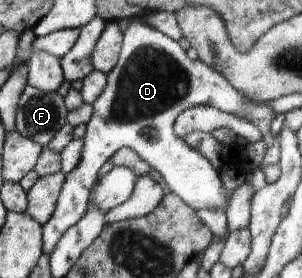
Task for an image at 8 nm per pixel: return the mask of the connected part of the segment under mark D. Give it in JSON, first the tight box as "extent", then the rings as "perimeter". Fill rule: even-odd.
{"extent":[42,17,276,256],"perimeter":[[[135,17],[123,34],[117,64],[106,74],[106,87],[92,104],[94,111],[86,123],[79,164],[66,174],[54,213],[42,225],[43,251],[48,256],[61,235],[87,212],[88,198],[102,164],[119,149],[129,149],[138,154],[163,176],[171,193],[192,209],[221,207],[226,212],[230,198],[221,187],[218,170],[201,152],[187,147],[175,136],[175,119],[187,109],[204,105],[246,119],[261,131],[266,147],[276,139],[269,132],[275,116],[271,109],[242,96],[220,72],[202,60],[189,59],[177,41]]]}

